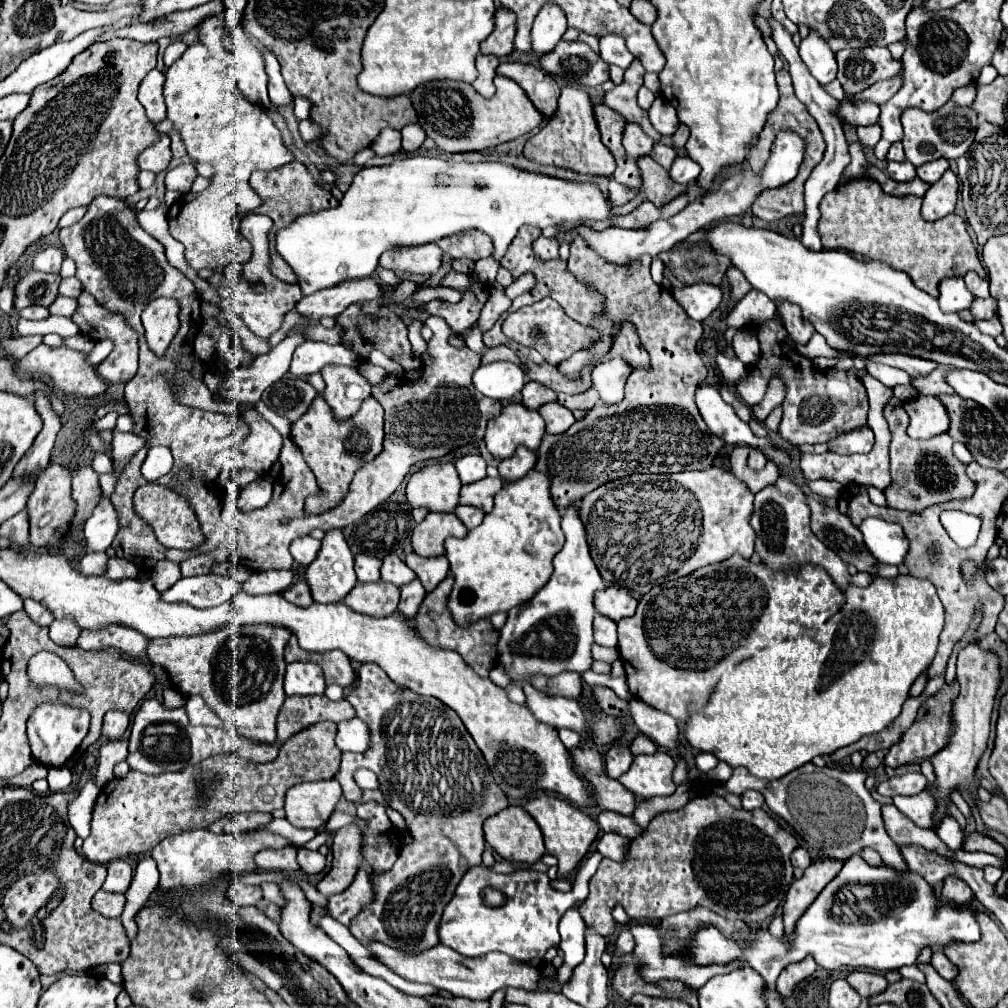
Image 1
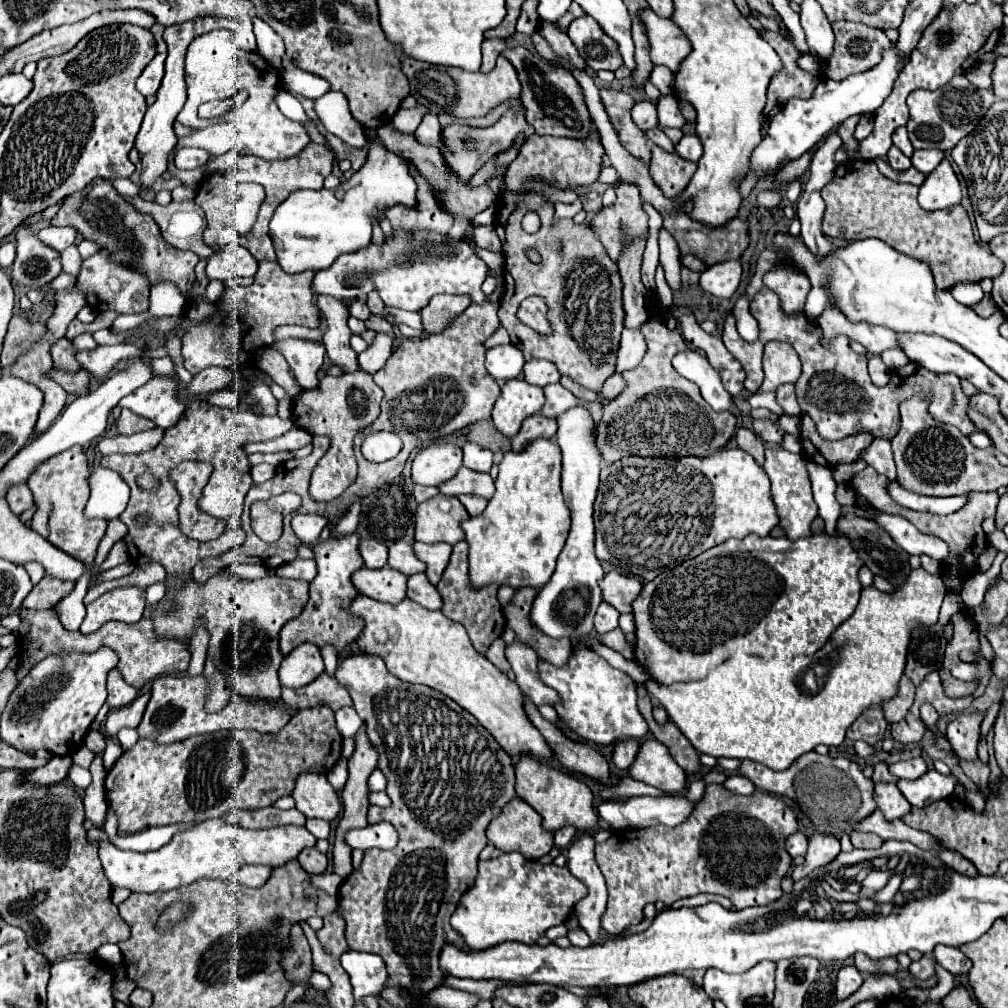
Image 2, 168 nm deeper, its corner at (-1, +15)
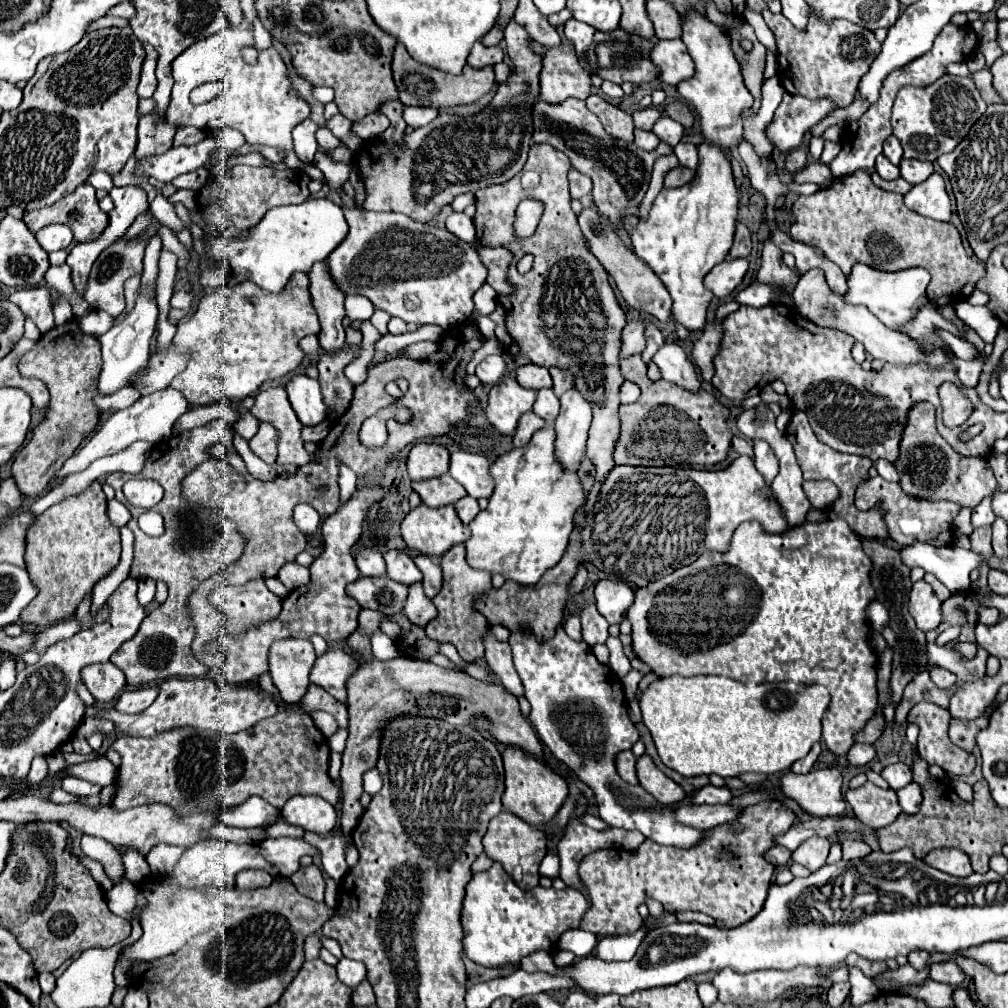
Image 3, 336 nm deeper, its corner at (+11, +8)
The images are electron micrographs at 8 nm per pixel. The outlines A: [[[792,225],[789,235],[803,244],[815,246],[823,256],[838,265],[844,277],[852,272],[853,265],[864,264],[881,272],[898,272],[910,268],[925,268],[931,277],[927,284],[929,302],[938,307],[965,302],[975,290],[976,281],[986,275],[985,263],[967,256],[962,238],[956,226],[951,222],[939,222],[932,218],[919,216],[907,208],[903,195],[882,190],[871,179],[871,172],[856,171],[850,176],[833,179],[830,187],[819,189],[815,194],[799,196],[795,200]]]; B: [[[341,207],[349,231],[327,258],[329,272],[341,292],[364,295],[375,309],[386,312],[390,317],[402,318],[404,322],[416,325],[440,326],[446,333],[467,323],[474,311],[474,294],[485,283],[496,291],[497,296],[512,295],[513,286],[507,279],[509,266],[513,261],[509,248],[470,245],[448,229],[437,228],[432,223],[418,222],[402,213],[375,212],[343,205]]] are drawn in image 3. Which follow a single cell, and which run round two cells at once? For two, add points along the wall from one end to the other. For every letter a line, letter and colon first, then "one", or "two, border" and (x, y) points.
A: one
B: two, border (477, 246), (477, 254), (487, 269), (487, 282)

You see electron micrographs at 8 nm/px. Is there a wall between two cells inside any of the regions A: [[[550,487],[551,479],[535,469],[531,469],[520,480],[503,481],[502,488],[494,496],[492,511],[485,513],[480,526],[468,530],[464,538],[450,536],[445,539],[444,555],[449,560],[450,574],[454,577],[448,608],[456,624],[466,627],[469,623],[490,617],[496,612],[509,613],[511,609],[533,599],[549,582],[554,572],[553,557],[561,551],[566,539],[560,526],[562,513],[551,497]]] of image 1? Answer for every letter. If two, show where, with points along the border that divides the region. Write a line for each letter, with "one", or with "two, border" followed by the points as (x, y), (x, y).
A: one

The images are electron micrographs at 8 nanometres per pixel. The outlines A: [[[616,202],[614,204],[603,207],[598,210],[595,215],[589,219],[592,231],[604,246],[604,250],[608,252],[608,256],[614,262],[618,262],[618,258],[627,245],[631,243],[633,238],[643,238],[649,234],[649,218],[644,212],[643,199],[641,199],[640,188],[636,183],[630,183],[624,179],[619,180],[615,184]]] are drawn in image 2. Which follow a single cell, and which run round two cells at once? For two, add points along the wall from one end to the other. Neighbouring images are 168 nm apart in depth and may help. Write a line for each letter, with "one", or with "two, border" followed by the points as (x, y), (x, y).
A: one

